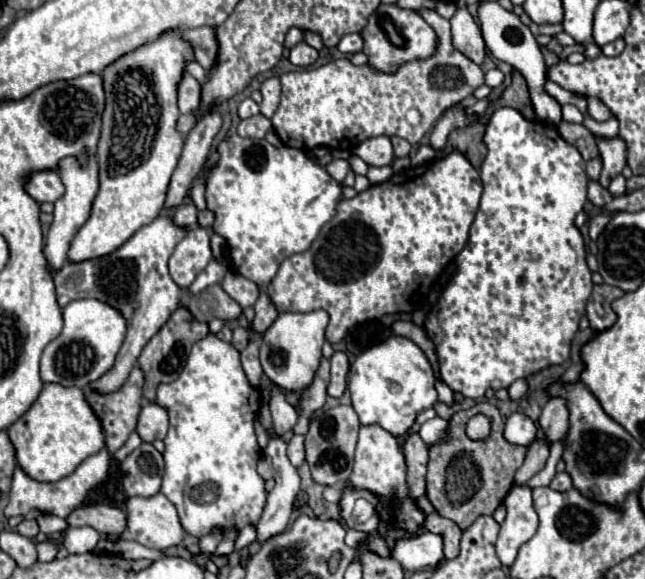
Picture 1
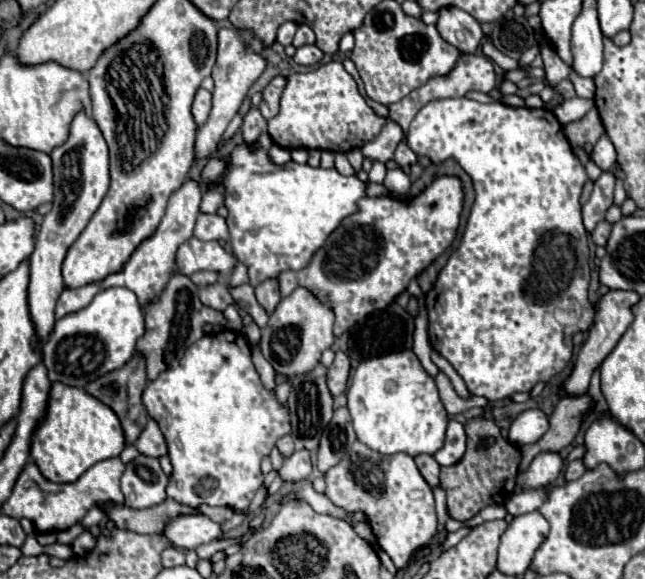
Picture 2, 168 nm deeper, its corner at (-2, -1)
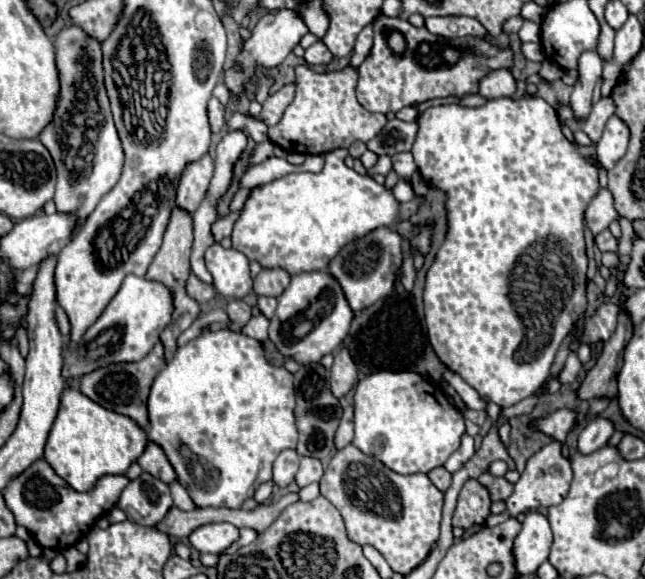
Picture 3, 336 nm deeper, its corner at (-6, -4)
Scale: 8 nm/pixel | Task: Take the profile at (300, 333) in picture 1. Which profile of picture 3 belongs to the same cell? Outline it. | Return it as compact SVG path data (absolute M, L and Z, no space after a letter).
M305 272L293 276L289 288L277 302L277 312L269 326L269 340L275 344L281 356L291 358L297 364L319 362L325 354L339 348L353 320L353 312L339 282L327 272Z

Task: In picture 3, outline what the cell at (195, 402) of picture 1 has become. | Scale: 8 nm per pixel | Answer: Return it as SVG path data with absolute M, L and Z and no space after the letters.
M231 330L207 332L175 352L175 358L157 374L149 400L149 440L157 442L177 472L177 480L185 482L191 500L205 508L235 508L253 498L259 484L271 478L271 464L281 450L295 448L295 390L293 374L285 368L271 366L265 360L257 340Z

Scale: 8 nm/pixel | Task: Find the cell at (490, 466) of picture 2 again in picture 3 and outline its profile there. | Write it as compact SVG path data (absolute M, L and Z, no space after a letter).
M467 480L459 492L457 508L453 514L453 526L467 530L475 524L481 524L491 514L489 506L491 506L489 490L477 480Z

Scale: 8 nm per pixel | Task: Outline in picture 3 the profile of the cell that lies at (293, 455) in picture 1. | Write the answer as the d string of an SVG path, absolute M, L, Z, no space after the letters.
M301 458L301 464L299 464L299 470L297 470L297 476L295 476L295 482L299 488L311 484L311 482L317 482L321 480L323 476L323 466L319 460L313 460L313 458Z

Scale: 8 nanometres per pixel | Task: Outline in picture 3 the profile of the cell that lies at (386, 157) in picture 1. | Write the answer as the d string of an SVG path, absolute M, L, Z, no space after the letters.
M391 118L383 130L367 142L367 148L377 156L395 156L399 152L407 152L413 146L417 134L417 122L403 122L399 118Z

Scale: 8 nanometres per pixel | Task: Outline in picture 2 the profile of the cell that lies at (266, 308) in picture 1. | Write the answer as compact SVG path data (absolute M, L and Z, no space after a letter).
M267 279L267 281L259 283L255 287L255 297L267 309L267 313L271 313L277 307L277 301L281 301L277 279Z

